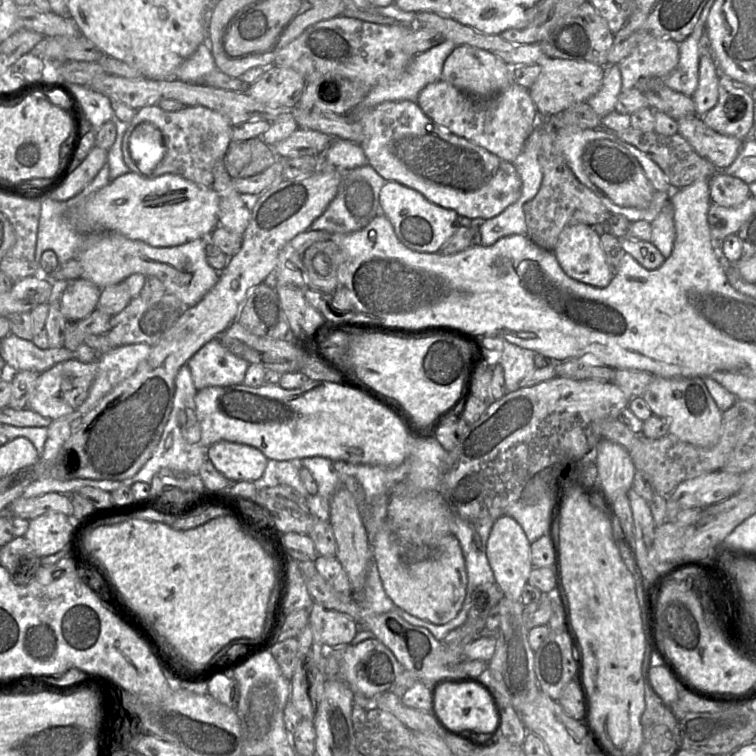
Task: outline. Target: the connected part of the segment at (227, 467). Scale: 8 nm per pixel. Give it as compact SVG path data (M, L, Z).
M224 440L208 448L208 460L232 482L260 481L269 462L252 446Z

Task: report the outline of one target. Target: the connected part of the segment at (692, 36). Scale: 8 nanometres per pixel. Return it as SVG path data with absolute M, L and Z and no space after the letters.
M714 1L705 3L692 32L679 43L679 58L675 69L662 78L672 90L691 97L698 84L700 56L710 52L707 33L707 17Z

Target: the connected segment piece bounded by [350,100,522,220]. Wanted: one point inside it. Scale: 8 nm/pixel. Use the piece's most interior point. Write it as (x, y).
(403, 144)

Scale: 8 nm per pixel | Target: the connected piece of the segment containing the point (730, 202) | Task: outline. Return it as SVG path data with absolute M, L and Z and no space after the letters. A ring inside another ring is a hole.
M717 171L709 179L711 203L722 207L737 207L750 196L748 185L739 178Z

